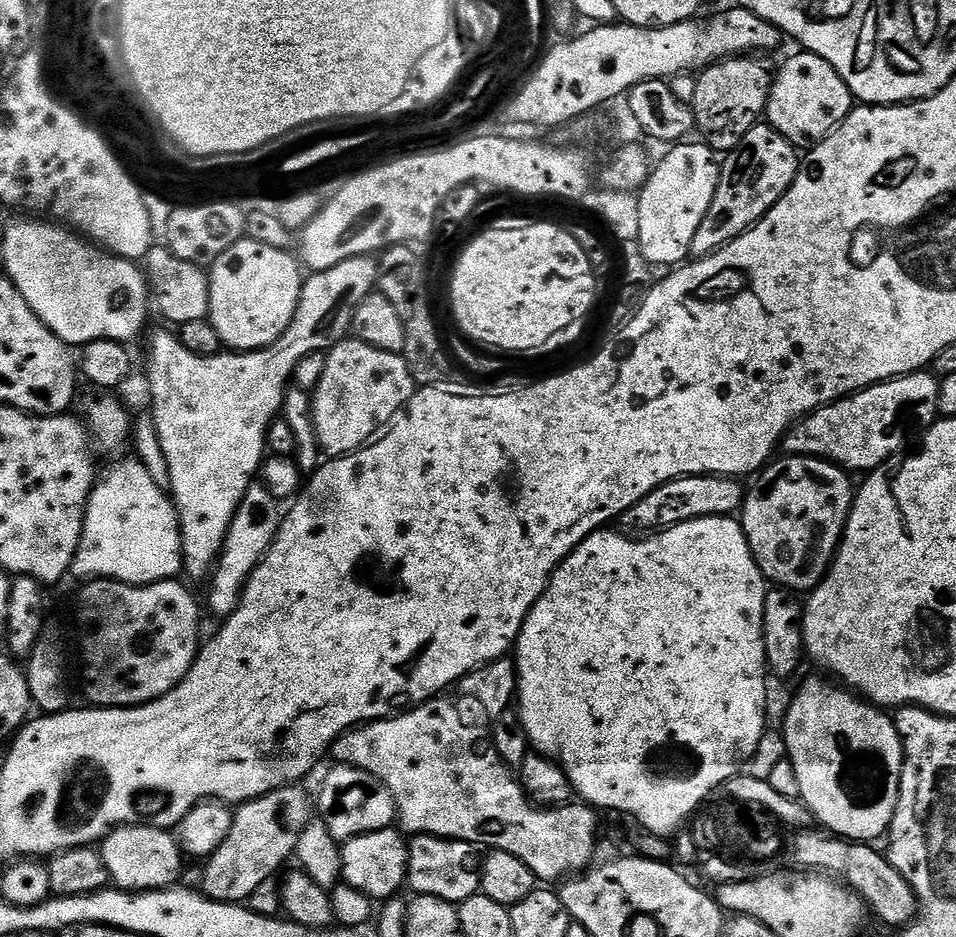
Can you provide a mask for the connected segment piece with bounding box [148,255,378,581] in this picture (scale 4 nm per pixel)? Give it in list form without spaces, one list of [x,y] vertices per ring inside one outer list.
[[[371,255],[355,256],[346,262],[338,262],[338,266],[330,266],[330,270],[311,273],[303,281],[298,310],[290,326],[269,348],[260,348],[257,352],[237,354],[228,350],[219,356],[202,358],[198,354],[190,354],[190,350],[182,346],[179,335],[167,327],[158,329],[149,338],[150,411],[158,438],[162,442],[162,450],[166,454],[166,462],[170,462],[170,495],[178,517],[178,552],[182,557],[182,568],[194,579],[203,581],[215,568],[230,530],[230,522],[234,522],[234,514],[246,490],[257,479],[260,465],[266,459],[268,428],[281,415],[292,371],[302,358],[306,358],[306,354],[331,349],[349,335],[352,309],[376,288],[377,267],[377,261]]]

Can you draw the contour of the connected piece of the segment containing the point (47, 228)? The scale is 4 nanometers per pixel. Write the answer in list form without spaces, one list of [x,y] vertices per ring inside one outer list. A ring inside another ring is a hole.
[[[20,219],[24,220],[14,221],[4,232],[4,268],[8,271],[5,273],[41,322],[69,346],[83,345],[86,338],[132,342],[148,320],[148,308],[150,312],[145,273],[133,261],[112,255],[59,223]]]

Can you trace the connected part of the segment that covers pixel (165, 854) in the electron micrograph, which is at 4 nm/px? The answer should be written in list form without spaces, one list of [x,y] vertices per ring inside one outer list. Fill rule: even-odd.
[[[155,823],[124,824],[115,828],[104,837],[99,849],[106,862],[108,879],[117,889],[133,894],[160,892],[181,883],[186,856],[180,841],[169,829],[158,828]]]

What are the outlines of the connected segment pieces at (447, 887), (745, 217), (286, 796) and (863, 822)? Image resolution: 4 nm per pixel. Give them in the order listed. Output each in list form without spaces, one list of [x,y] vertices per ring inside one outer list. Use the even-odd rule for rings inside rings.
[[[416,834],[408,846],[407,887],[421,896],[433,896],[459,906],[466,898],[480,892],[482,856],[477,845],[464,840],[445,840],[443,836]]]
[[[767,122],[755,124],[746,134],[746,138],[742,138],[738,147],[723,157],[718,190],[714,194],[714,202],[710,202],[710,210],[706,210],[706,218],[702,218],[702,226],[698,226],[698,234],[694,234],[694,242],[690,242],[690,257],[710,256],[752,228],[784,197],[798,174],[801,159],[801,153],[796,145],[782,134],[778,134],[778,130],[774,130],[771,124]]]
[[[300,786],[279,788],[248,800],[235,809],[226,842],[222,842],[222,846],[207,857],[203,895],[220,904],[243,905],[261,882],[273,879],[276,871],[295,857],[298,838],[310,816],[304,805],[302,789]]]
[[[808,680],[800,688],[800,693],[792,700],[788,713],[784,716],[784,744],[788,747],[787,759],[792,761],[794,774],[798,774],[798,786],[800,787],[800,800],[812,812],[817,821],[825,824],[823,827],[829,833],[837,837],[853,842],[876,842],[883,837],[892,826],[894,810],[898,806],[898,794],[900,793],[900,779],[902,778],[902,766],[904,765],[904,744],[900,741],[900,735],[896,729],[895,719],[887,711],[881,710],[877,705],[861,698],[857,693],[841,686],[836,682],[824,680]]]

